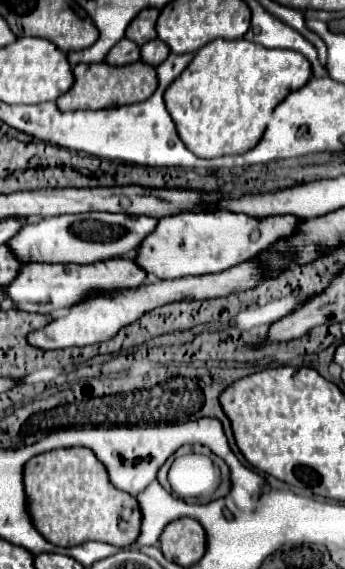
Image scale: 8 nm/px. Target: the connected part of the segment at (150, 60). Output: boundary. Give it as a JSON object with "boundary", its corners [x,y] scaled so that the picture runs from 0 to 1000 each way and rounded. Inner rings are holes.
{"boundary":[[[464,67],[412,81],[412,105],[441,116],[458,116],[464,109],[475,109],[487,102],[487,95],[493,95],[493,84]]]}

